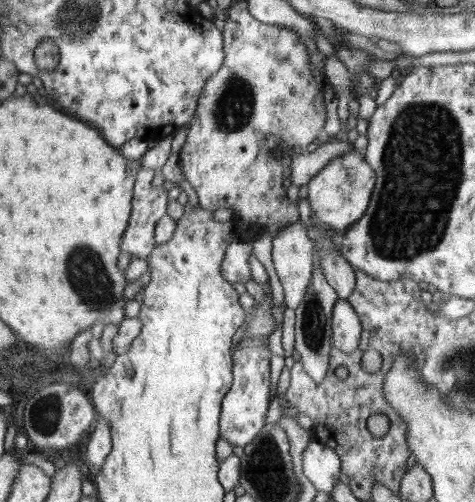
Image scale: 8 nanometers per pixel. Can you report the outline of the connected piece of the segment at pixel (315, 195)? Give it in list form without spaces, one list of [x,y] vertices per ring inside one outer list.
[[[345,152],[333,158],[327,166],[323,166],[309,182],[307,182],[307,202],[313,216],[323,224],[331,226],[337,234],[343,234],[351,224],[363,218],[371,192],[375,188],[375,172],[357,152]]]

